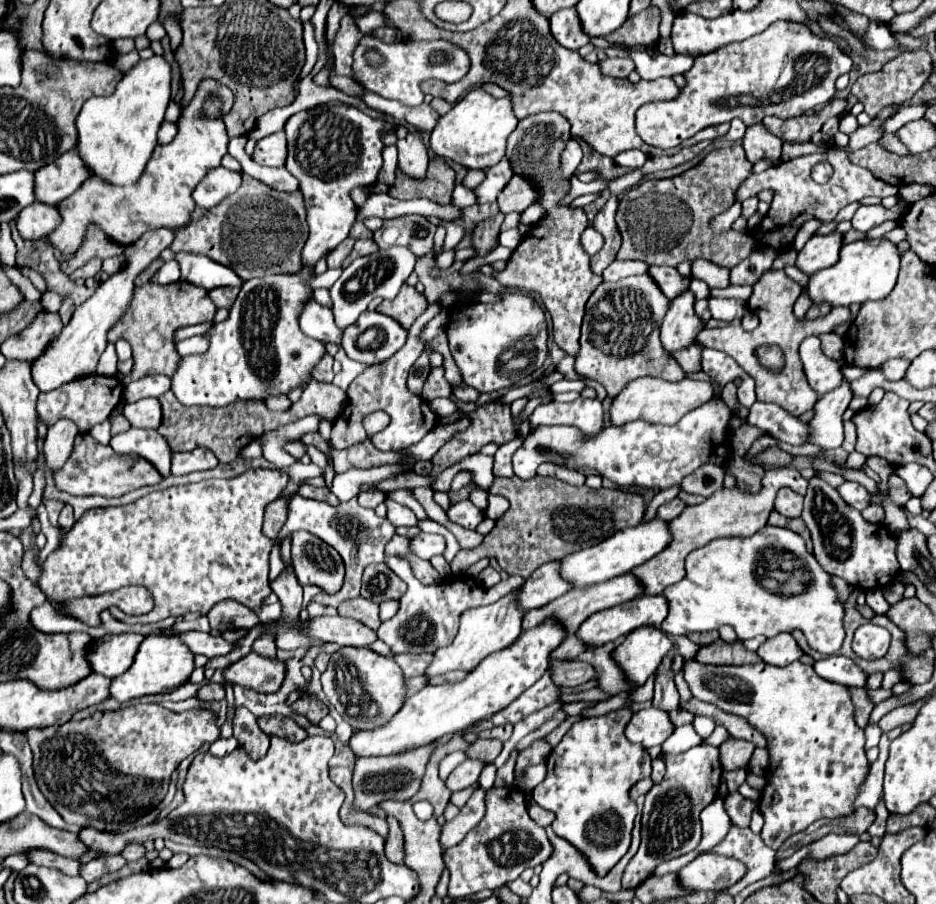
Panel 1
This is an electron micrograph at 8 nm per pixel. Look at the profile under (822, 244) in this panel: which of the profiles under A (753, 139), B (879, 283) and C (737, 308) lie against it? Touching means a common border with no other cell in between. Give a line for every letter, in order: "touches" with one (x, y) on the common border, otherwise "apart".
A: apart
B: touches (829, 265)
C: apart

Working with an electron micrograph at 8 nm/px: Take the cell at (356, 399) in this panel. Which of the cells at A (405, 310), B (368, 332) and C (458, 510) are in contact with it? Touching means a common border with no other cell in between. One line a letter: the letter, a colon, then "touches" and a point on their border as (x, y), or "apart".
A: touches (418, 317)
B: touches (394, 354)
C: apart

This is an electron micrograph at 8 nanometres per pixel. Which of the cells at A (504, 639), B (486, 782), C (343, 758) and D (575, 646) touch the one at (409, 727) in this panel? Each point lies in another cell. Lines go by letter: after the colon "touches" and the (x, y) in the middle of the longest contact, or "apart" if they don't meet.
A: touches (496, 651)
B: apart
C: touches (349, 751)
D: touches (554, 649)

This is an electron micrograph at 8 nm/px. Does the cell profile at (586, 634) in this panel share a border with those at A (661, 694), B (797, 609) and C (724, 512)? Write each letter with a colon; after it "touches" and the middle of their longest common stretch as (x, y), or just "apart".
A: apart
B: touches (667, 609)
C: touches (652, 594)

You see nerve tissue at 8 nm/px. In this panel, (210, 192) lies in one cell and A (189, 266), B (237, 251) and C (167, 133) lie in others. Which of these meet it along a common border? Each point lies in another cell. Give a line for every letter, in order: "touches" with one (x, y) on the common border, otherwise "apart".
A: apart
B: touches (228, 195)
C: apart

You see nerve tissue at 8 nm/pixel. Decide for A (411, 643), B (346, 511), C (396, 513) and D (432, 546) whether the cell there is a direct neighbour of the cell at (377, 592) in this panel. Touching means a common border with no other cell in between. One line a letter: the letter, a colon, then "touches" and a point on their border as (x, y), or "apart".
A: touches (398, 577)
B: touches (364, 570)
C: apart
D: apart

